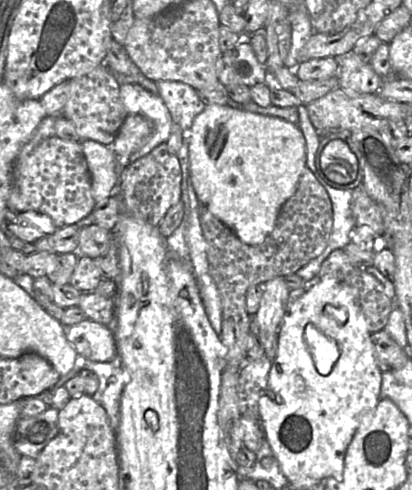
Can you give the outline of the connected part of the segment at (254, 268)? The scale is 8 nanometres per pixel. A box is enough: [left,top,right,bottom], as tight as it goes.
[200,166,333,367]

